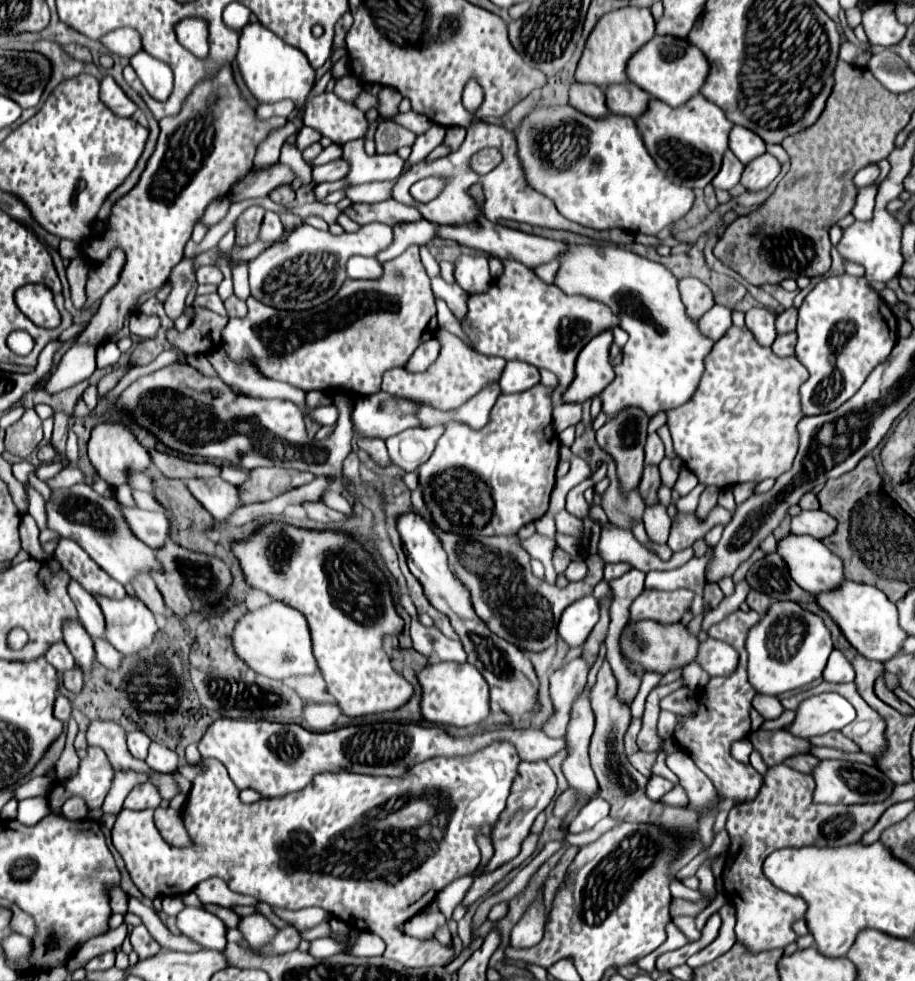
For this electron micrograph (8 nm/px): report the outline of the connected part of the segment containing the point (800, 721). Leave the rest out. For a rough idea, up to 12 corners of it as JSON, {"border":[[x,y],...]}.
{"border":[[838,692],[806,698],[788,728],[810,738],[842,730],[856,718]]}

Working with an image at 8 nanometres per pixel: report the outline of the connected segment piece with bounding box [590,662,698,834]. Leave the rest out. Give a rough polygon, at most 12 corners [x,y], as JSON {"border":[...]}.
{"border":[[602,662],[592,690],[598,796],[626,822],[696,834],[696,812],[646,798],[628,764],[630,706]]}

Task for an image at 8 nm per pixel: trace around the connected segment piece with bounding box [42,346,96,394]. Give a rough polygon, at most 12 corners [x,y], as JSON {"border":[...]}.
{"border":[[74,346],[44,384],[46,394],[70,388],[96,370],[96,348]]}

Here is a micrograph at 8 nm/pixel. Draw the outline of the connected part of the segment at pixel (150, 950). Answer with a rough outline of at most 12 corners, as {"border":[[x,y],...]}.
{"border":[[144,924],[130,932],[134,952],[140,960],[160,952],[160,944]]}

